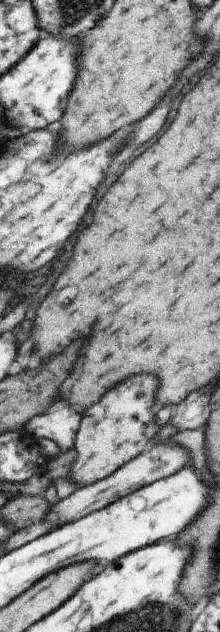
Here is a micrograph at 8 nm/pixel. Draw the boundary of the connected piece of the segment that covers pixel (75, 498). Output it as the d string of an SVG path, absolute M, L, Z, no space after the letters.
M166 444L149 448L146 452L132 459L124 467L118 469L113 475L107 476L104 480L88 485L87 487L77 488L71 495L60 499L56 504L51 506L51 511L44 516L43 522L53 523L58 527L66 526L87 517L93 512L102 510L113 502L140 490L146 484L152 484L156 480L169 477L182 470L188 464L190 455L186 452L188 448L178 446L178 444Z

